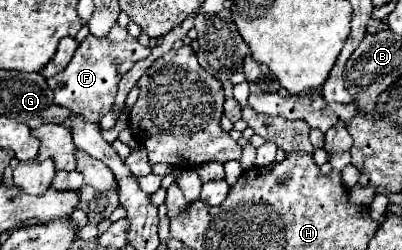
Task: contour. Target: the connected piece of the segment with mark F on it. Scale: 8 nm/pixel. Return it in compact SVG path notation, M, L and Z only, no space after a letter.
M118 24L104 38L86 36L76 48L70 64L56 76L48 78L48 86L54 92L54 100L60 106L66 106L70 112L82 114L88 122L100 122L100 118L112 108L120 78L142 58L150 54L150 48L142 46L136 38L128 34L126 28Z

